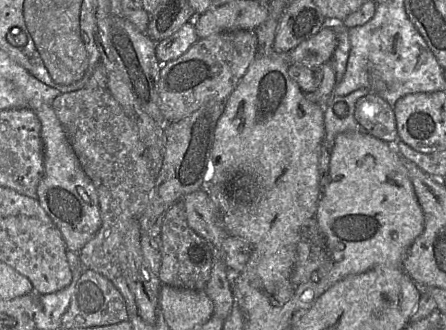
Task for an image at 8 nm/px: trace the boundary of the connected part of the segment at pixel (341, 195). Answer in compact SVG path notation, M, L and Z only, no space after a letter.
M345 132L336 136L330 150L328 183L322 187L315 217L326 237L331 263L320 268L309 281L295 287L291 297L295 311L311 307L329 287L347 276L381 265L402 267L409 248L424 229L424 213L400 152L393 145L361 132Z

